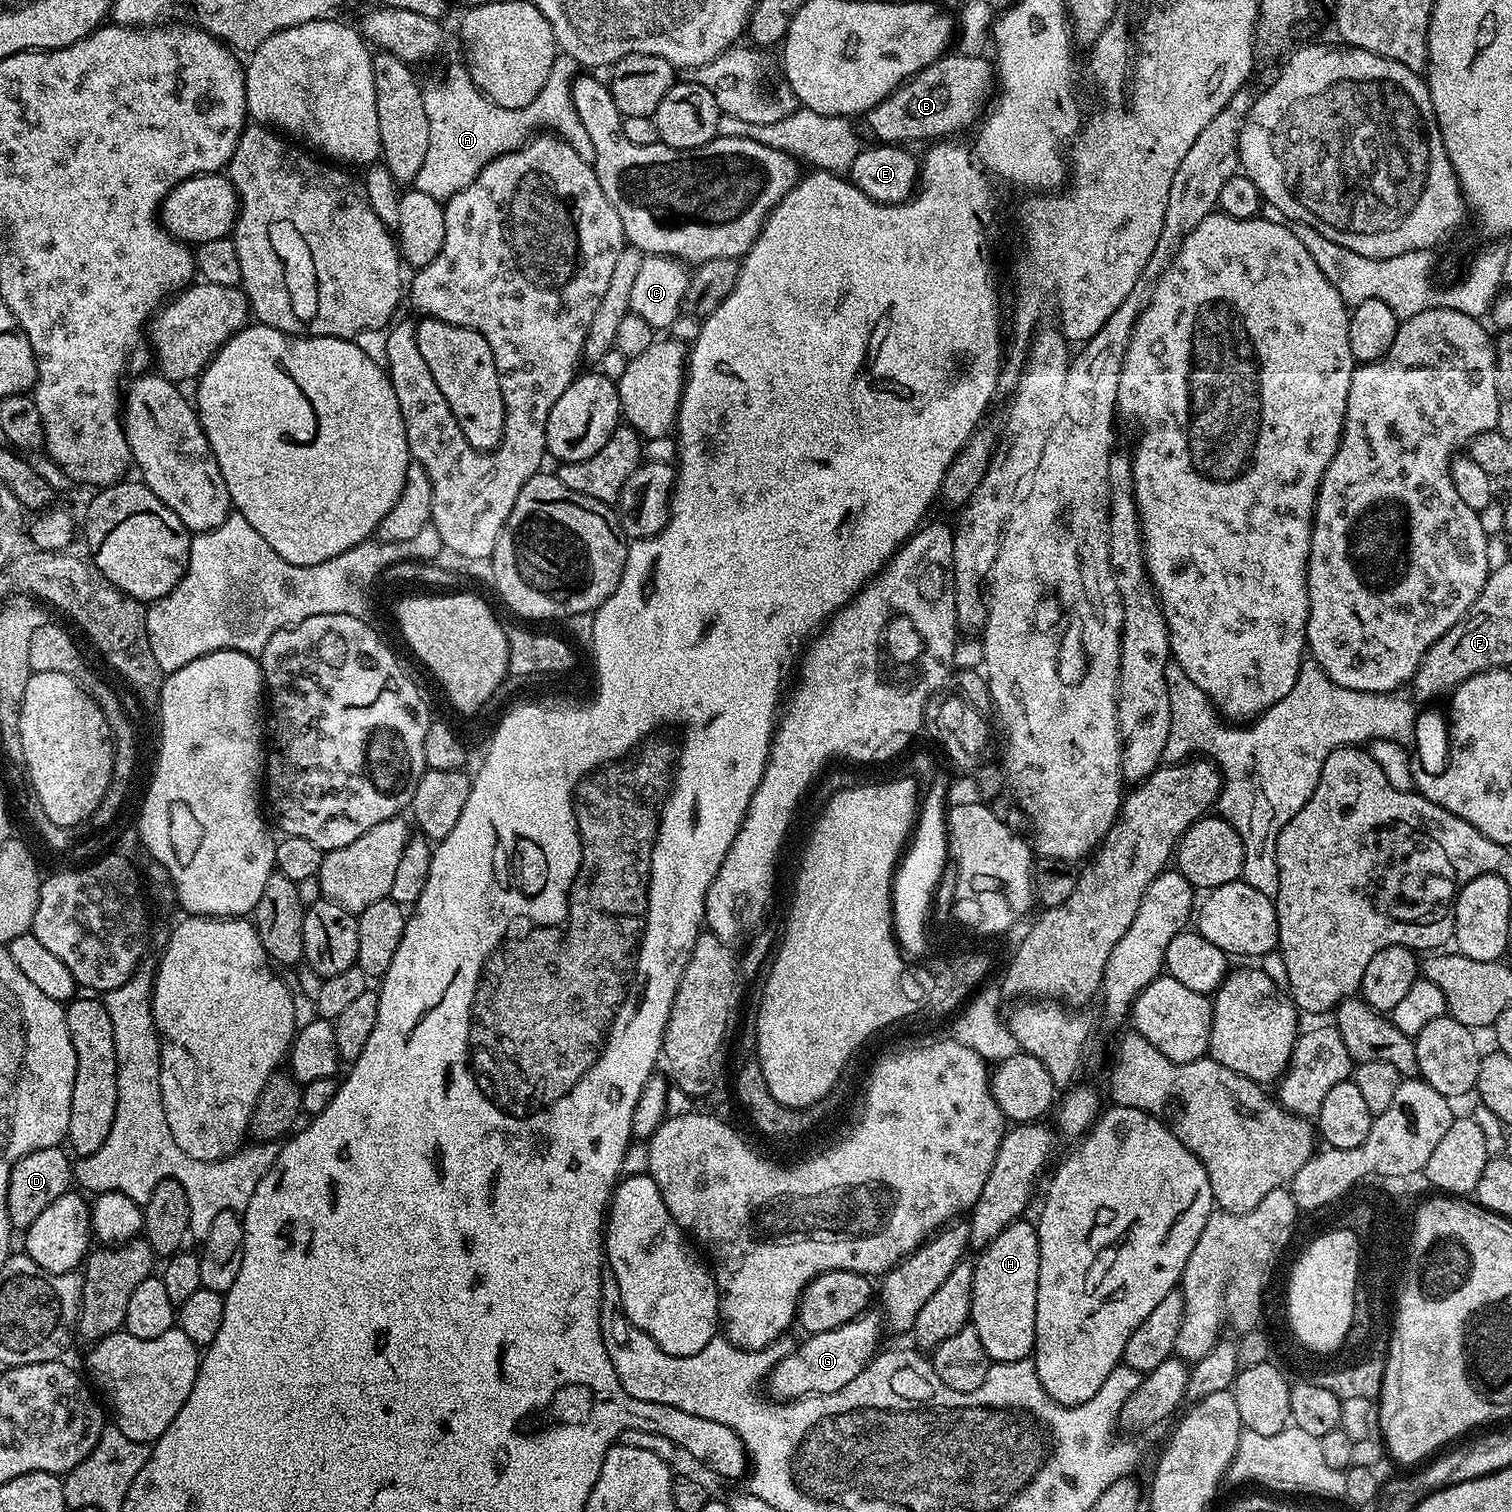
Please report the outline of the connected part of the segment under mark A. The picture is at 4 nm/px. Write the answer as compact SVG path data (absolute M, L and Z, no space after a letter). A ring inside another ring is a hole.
M557 55L549 77L546 78L545 85L542 86L538 96L521 109L504 109L480 92L463 63L450 65L441 80L428 85L425 83L422 88L426 117L429 119L429 149L426 160L414 181L415 191L430 194L430 198L447 202L451 196L458 194L458 190L466 190L466 186L470 186L470 182L474 182L474 178L482 174L482 170L491 160L497 160L498 157L505 156L507 152L515 152L517 148L524 147L530 137L541 130L547 130L565 140L582 159L589 162L595 161L594 142L590 142L590 134L586 134L586 126L582 126L582 118L578 118L572 101L572 82L577 75L576 59L573 56Z

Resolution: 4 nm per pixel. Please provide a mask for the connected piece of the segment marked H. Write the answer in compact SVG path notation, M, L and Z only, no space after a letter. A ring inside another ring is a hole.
M1028 1218L1015 1220L1010 1226L1006 1226L1002 1230L1002 1234L998 1234L998 1238L991 1240L987 1246L979 1249L977 1260L974 1260L974 1286L972 1287L972 1315L970 1317L970 1326L974 1330L978 1330L978 1339L982 1342L989 1360L1001 1364L1002 1362L1018 1362L1019 1360L1027 1360L1033 1355L1036 1346L1036 1303L1038 1302L1038 1266L1040 1265L1040 1243L1038 1242L1038 1234L1036 1233L1036 1224L1028 1221Z

